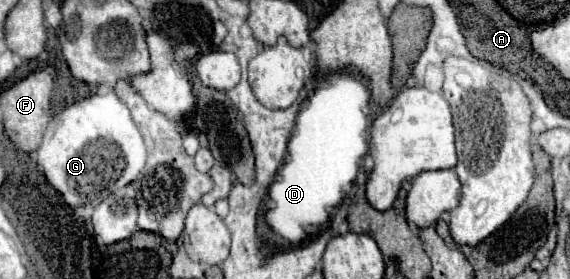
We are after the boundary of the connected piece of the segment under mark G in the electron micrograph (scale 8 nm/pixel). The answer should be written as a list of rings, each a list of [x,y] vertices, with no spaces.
[[[116,93],[92,95],[64,107],[48,123],[38,147],[38,167],[72,207],[100,205],[108,193],[132,183],[144,169],[144,161],[146,147],[142,135]]]

